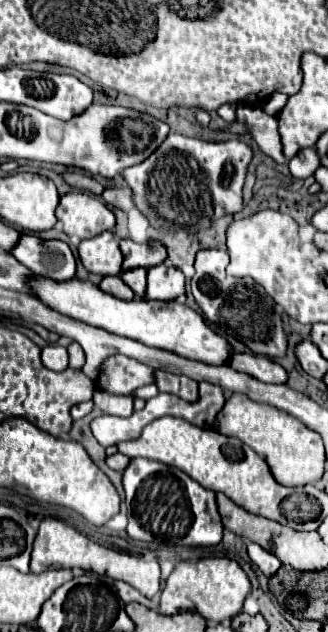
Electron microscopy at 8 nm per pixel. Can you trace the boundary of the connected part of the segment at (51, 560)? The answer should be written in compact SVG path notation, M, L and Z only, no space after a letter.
M45 518L39 526L37 538L33 542L31 570L35 574L39 574L39 572L47 572L47 570L57 570L57 568L83 568L83 570L91 570L101 576L107 574L113 580L131 584L147 598L153 598L161 588L161 570L159 570L157 560L145 560L145 558L137 558L137 556L131 556L125 552L105 548L97 542L91 542L85 534L77 532L75 528L67 526L63 520Z

